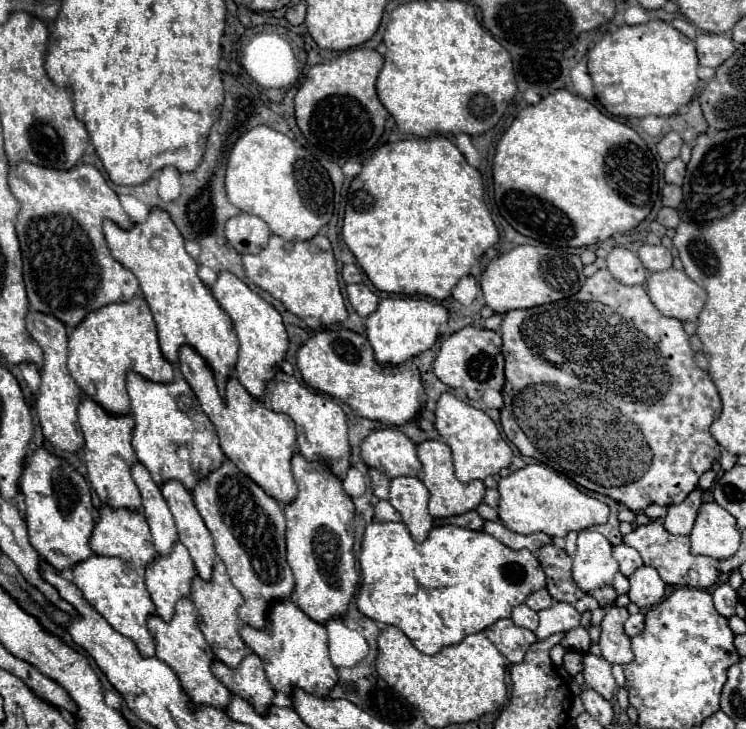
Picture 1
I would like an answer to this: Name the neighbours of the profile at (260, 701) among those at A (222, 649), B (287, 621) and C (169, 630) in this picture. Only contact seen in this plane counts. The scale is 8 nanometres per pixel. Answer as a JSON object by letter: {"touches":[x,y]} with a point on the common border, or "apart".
{"A":{"touches":[227,664]},"B":{"touches":[263,669]},"C":{"touches":[218,678]}}

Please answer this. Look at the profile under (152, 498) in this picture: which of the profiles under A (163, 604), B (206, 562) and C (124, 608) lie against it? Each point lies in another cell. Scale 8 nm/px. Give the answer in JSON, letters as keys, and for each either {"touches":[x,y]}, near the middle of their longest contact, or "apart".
{"A":{"touches":[169,551]},"B":{"touches":[170,511]},"C":"apart"}

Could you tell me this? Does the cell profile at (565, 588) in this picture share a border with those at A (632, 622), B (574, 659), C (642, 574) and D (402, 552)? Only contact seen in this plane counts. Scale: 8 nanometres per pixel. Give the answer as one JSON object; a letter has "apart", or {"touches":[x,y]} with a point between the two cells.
{"A":"apart","B":"apart","C":"apart","D":{"touches":[542,569]}}

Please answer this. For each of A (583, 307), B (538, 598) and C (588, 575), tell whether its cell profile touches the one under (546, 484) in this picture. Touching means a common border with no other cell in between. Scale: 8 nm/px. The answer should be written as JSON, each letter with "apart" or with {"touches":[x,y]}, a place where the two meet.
{"A":{"touches":[553,470]},"B":"apart","C":{"touches":[585,529]}}

